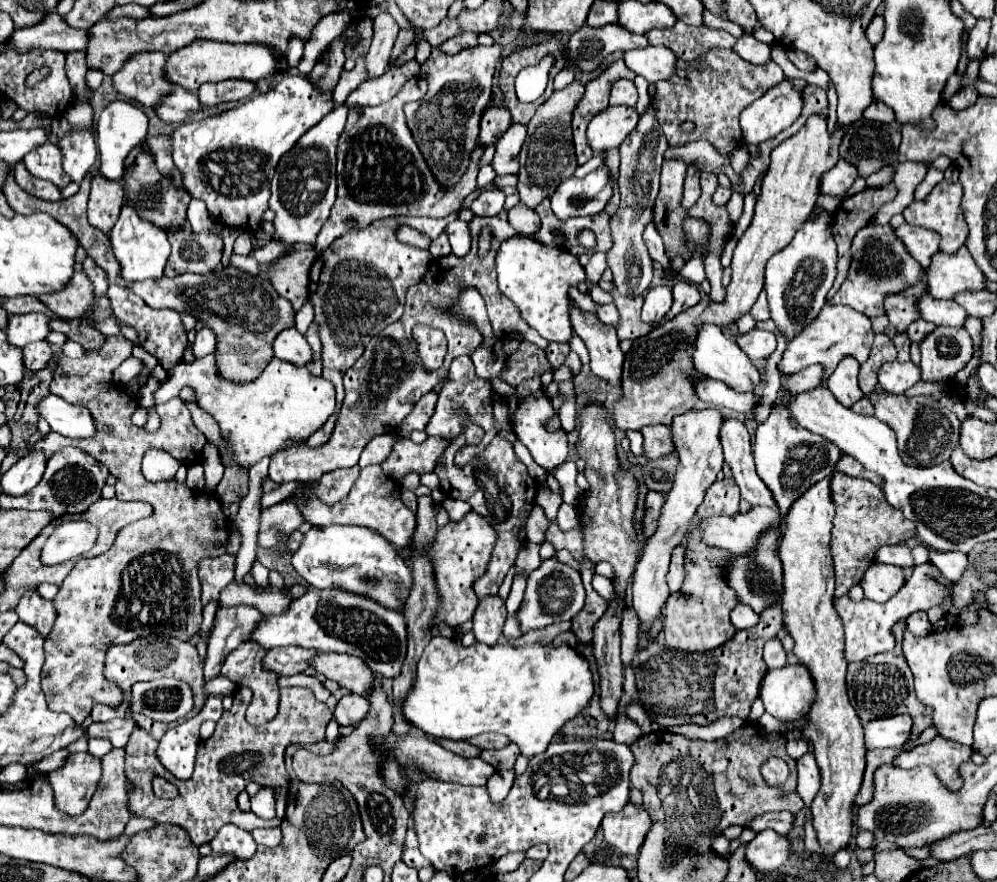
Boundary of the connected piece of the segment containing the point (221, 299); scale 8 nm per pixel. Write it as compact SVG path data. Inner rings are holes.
M234 266L218 268L208 276L180 274L176 278L164 276L164 280L144 280L130 284L130 288L152 308L172 308L180 314L192 312L194 316L202 316L206 326L210 326L218 338L216 364L220 374L234 384L256 380L274 356L272 340L276 338L276 332L294 326L290 302L276 294L268 276L250 276Z

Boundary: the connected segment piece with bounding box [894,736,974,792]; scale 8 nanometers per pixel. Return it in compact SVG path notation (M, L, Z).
M936 736L928 744L920 744L912 750L906 750L894 758L894 764L898 768L916 768L916 766L928 766L936 772L938 780L952 790L958 792L962 788L962 776L960 766L964 762L970 762L972 748L964 744L956 744L944 736Z

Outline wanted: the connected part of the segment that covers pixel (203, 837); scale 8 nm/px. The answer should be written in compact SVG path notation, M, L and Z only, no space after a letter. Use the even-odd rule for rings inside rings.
M240 686L236 690L234 706L228 712L222 714L222 718L216 724L214 734L206 742L200 742L198 754L196 754L196 768L194 768L192 778L188 778L188 780L178 780L176 776L172 776L172 772L168 772L160 764L156 757L156 749L159 742L153 739L144 729L137 727L125 746L125 773L136 784L136 790L130 794L130 810L136 816L148 816L148 818L154 818L156 822L162 822L162 824L178 824L178 826L182 826L184 830L188 830L188 834L190 834L190 838L192 838L192 842L196 846L200 846L204 842L210 842L216 836L216 832L224 824L228 824L228 822L238 824L244 830L280 826L282 820L277 817L272 820L262 820L254 813L246 813L240 810L238 804L236 804L236 796L242 792L242 788L246 788L248 782L256 782L256 784L262 784L262 786L272 786L270 782L274 782L274 786L288 788L290 778L288 778L288 772L284 768L284 750L286 750L286 746L292 744L292 742L308 744L308 742L324 740L324 732L326 732L326 726L328 726L328 722L332 718L332 712L330 712L330 708L324 702L316 700L316 696L312 694L310 688L282 688L280 690L280 710L278 710L276 718L272 718L270 722L266 722L262 726L250 726L246 722L246 718L244 718L244 712L246 712L252 696L253 692L250 688ZM154 776L168 778L180 790L178 798L174 798L174 800L160 800L160 798L156 798L154 792L152 792L152 784L150 784L150 780Z

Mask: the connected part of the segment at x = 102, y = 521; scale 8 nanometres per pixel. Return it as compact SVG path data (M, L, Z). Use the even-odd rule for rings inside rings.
M116 496L108 500L106 498L98 500L96 504L92 504L92 508L88 508L88 512L76 516L98 528L96 546L83 556L93 558L98 554L104 554L114 544L114 538L120 528L136 520L148 518L150 514L152 514L152 506L148 502L122 502Z

